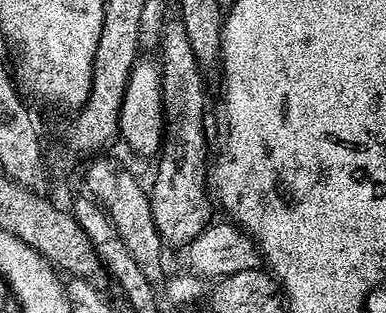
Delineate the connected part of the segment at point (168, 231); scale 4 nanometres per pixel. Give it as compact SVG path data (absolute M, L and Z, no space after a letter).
M179 19L170 20L168 24L162 28L159 34L159 40L161 40L161 61L159 60L159 68L161 70L161 101L163 104L163 144L159 150L159 156L157 161L157 174L153 177L153 186L148 186L147 192L149 194L149 202L151 203L151 215L155 219L155 227L159 231L162 242L168 243L169 241L173 245L178 247L184 247L189 242L194 241L199 234L210 224L211 218L209 218L209 201L211 205L211 193L207 188L207 162L210 160L211 152L209 153L209 145L205 142L205 81L203 76L203 70L200 64L196 61L195 53L191 49L191 43L187 39L187 32L184 31L184 25Z

